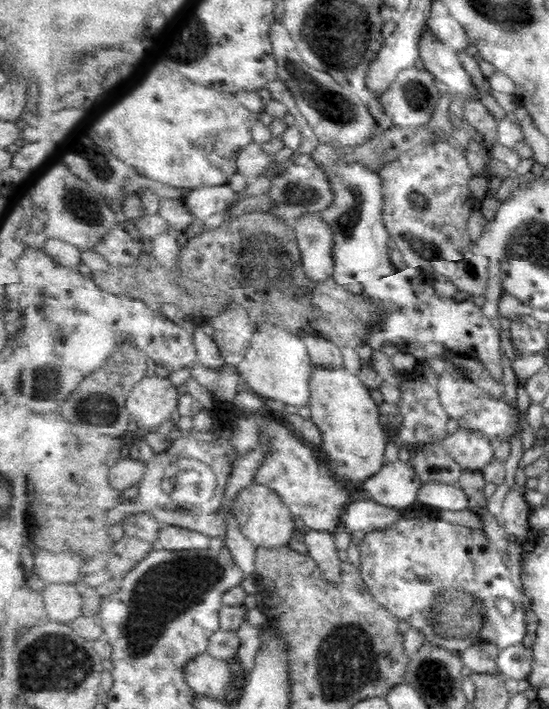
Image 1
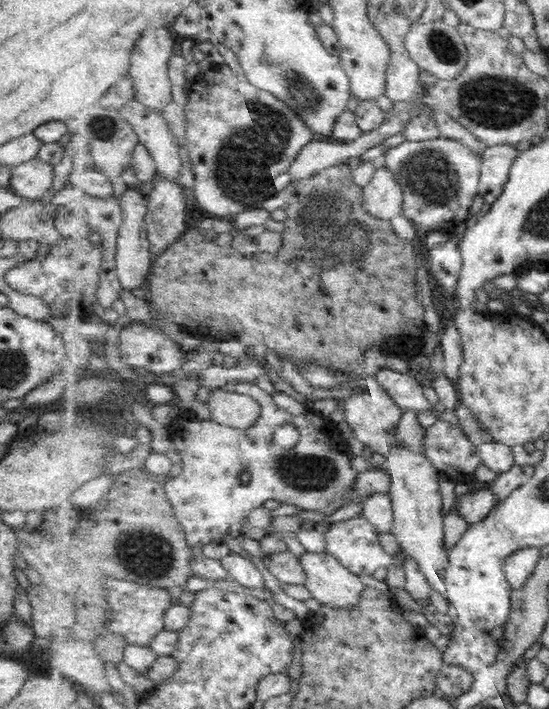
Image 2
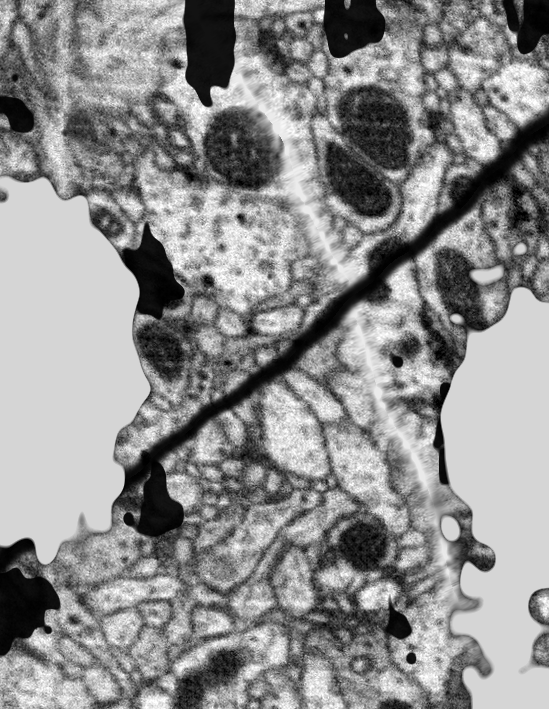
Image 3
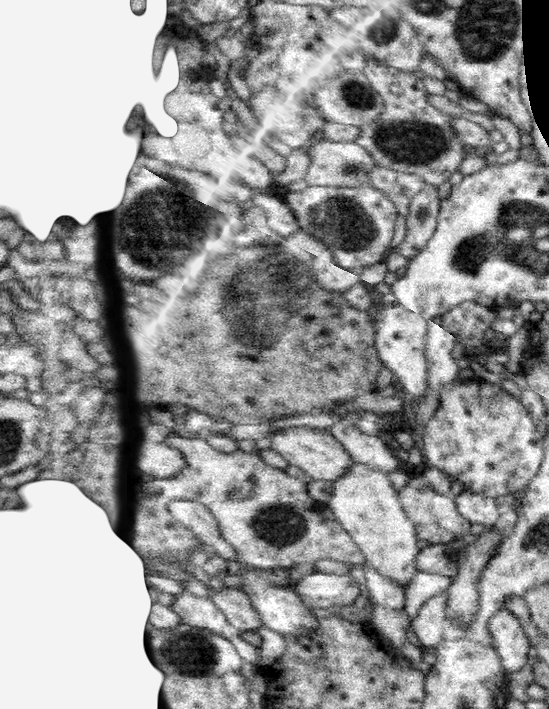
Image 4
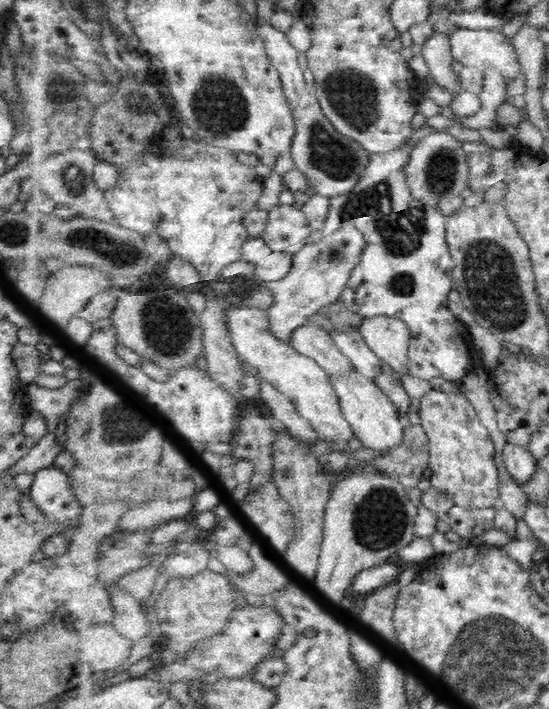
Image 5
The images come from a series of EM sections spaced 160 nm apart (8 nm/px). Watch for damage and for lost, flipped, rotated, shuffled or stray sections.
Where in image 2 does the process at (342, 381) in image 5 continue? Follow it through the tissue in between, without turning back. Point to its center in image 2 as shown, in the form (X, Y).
(411, 500)

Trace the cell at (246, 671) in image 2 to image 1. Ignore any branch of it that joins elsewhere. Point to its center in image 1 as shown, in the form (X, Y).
(167, 609)

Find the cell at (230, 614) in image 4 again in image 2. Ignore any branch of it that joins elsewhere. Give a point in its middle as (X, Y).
(286, 567)

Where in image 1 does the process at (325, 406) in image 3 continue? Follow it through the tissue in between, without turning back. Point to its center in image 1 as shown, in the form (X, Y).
(326, 354)

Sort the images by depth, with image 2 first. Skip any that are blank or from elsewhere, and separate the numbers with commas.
2, 4, 1, 3, 5

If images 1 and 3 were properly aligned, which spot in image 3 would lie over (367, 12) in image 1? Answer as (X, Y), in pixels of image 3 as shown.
(409, 103)

